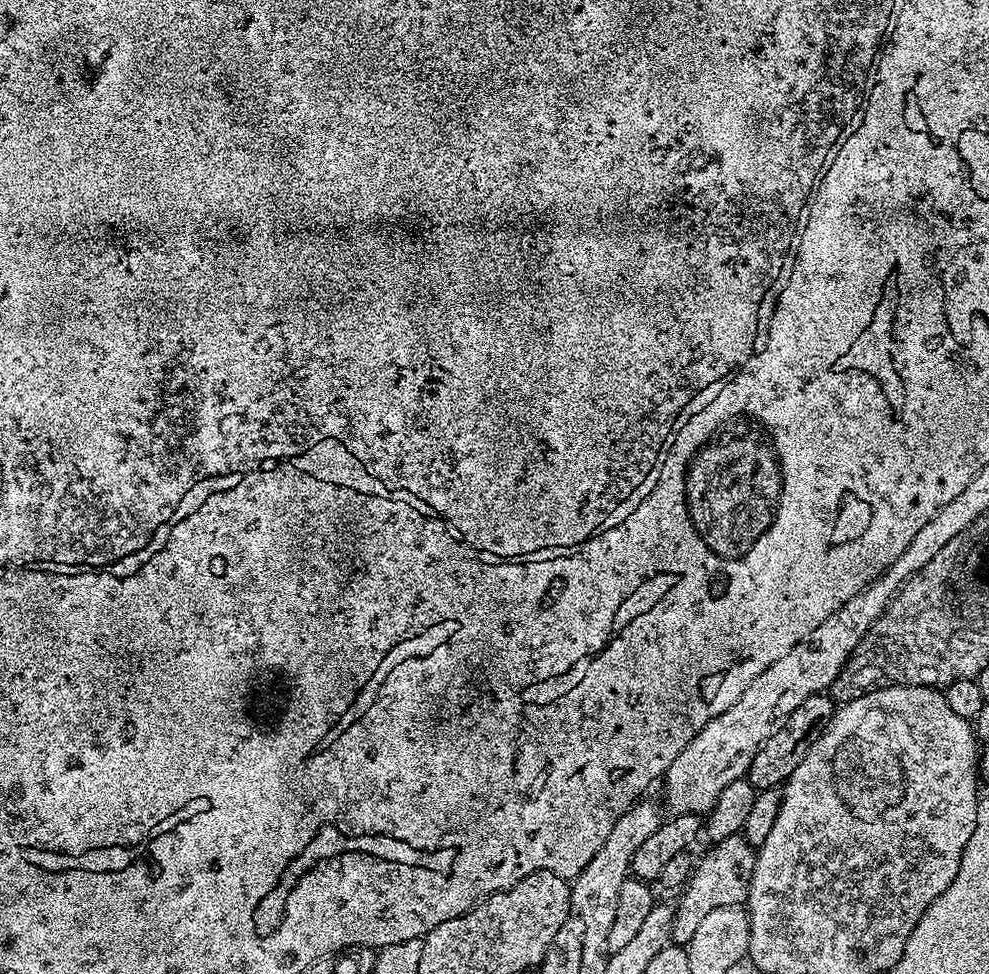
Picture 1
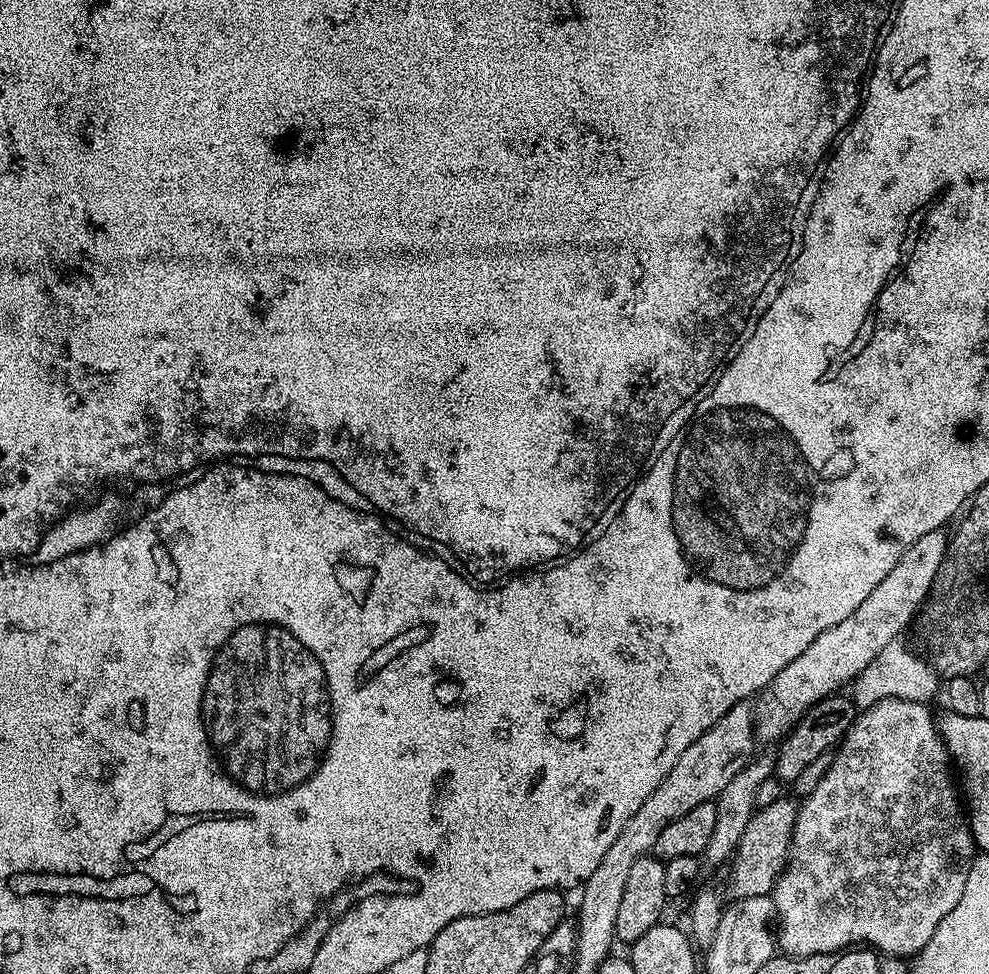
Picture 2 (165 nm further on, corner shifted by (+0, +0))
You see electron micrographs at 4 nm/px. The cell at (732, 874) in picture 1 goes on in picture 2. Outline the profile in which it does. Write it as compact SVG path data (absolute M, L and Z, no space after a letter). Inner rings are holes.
M782 798L778 802L770 802L770 806L757 808L750 818L730 861L732 873L728 876L728 892L732 900L767 896L776 887L776 877L783 872L788 859L788 847L792 845L798 811L797 801L792 800Z

